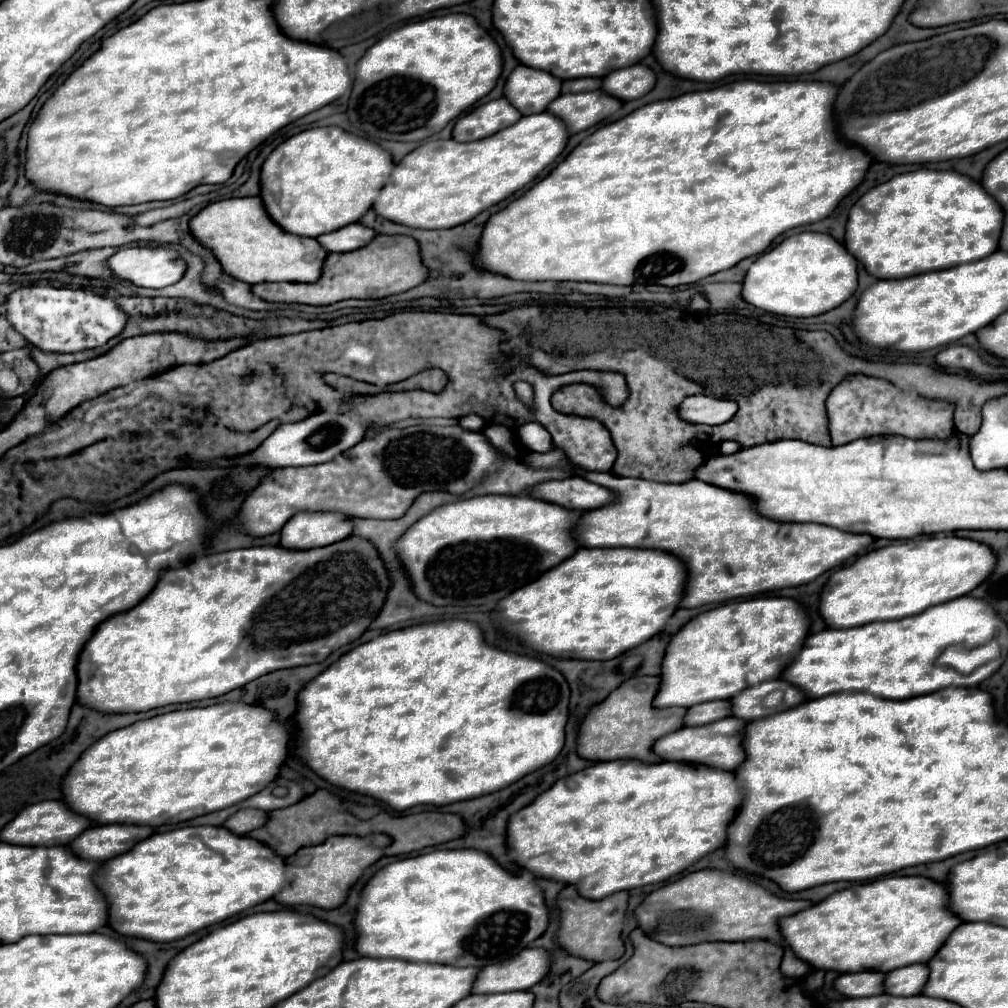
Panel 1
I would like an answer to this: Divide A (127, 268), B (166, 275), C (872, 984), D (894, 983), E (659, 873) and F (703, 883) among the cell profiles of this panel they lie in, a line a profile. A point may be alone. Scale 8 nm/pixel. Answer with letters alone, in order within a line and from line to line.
A B
C
D
E
F

